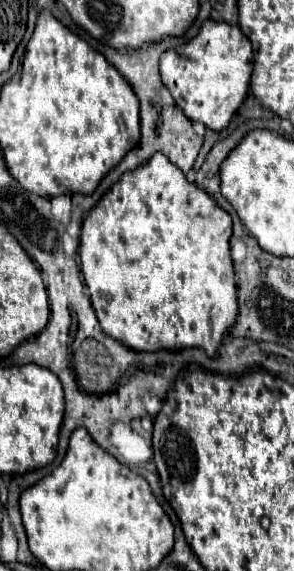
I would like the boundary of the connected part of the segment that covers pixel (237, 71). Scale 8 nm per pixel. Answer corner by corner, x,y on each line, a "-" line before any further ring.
208,19
192,41
162,55
160,77
188,119
212,131
222,131
248,95
252,61
252,45
240,27

